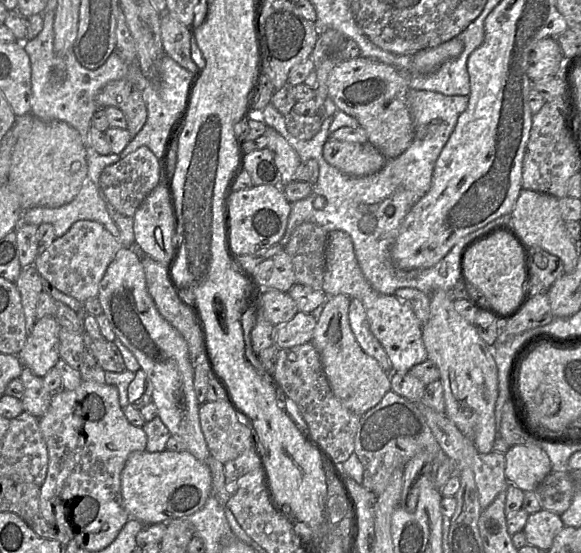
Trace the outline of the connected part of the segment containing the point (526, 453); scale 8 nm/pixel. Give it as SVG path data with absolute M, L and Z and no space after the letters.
M537 444L509 447L505 453L505 460L508 485L514 485L523 492L535 491L552 471L548 455Z

